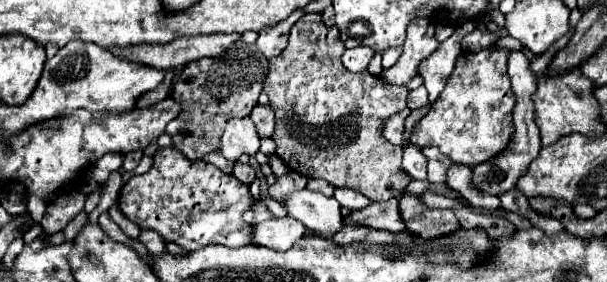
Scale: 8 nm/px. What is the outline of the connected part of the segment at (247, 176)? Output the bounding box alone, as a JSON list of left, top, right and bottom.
[234,163,256,185]

